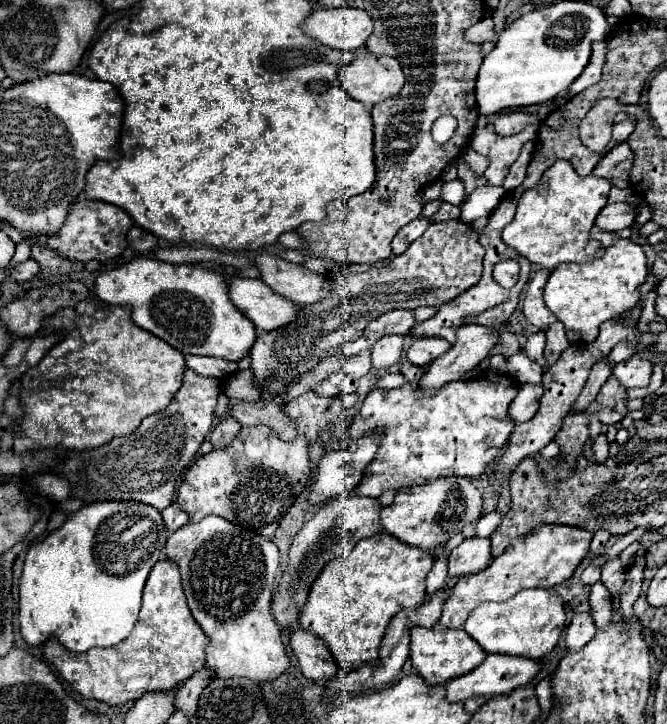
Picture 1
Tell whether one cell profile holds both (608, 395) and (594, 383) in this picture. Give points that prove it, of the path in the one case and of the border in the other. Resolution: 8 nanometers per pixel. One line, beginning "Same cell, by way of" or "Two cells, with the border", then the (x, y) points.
Two cells, with the border (585, 414), (591, 402), (598, 396), (603, 384), (612, 375)

